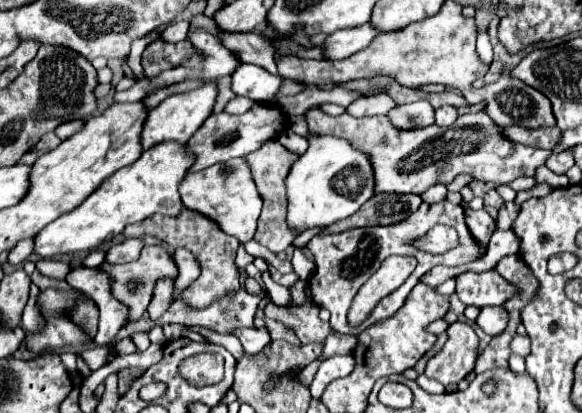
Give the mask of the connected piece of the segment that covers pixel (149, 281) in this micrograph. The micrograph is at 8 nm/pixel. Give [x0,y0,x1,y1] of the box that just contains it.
[99,245,177,321]

